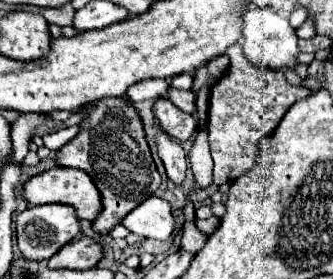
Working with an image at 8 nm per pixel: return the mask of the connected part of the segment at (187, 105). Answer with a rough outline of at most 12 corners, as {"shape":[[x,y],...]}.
{"shape":[[169,89],[169,101],[185,113],[195,111],[191,91]]}

